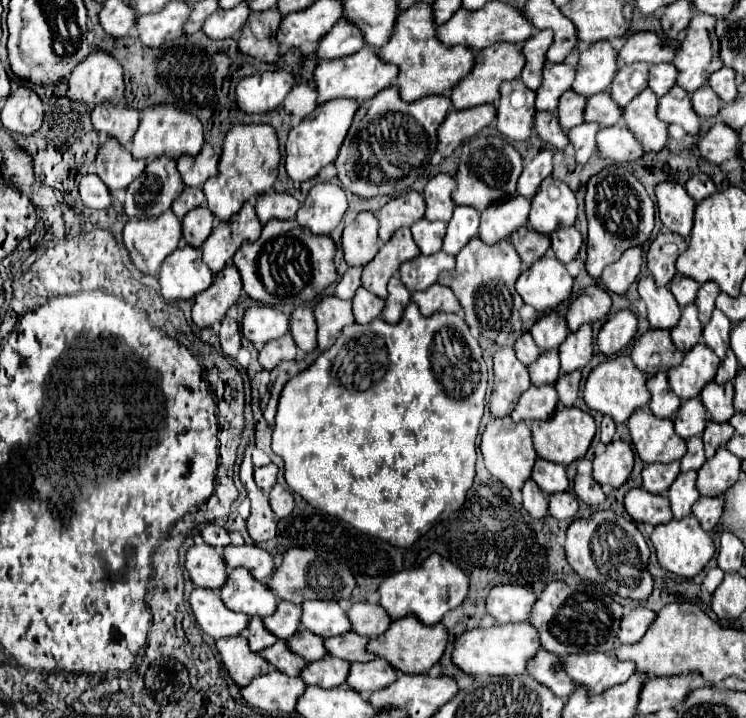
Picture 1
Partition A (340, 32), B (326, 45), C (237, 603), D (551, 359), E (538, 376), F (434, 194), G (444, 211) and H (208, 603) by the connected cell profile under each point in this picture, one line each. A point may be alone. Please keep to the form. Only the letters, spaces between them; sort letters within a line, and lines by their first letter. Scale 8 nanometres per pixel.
A B
C
D E
F G
H

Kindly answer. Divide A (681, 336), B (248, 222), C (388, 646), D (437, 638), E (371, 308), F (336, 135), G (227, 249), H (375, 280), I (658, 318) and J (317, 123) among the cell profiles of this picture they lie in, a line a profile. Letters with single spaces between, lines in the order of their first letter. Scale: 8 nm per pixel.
A
B G
C D
E
F J
H
I

